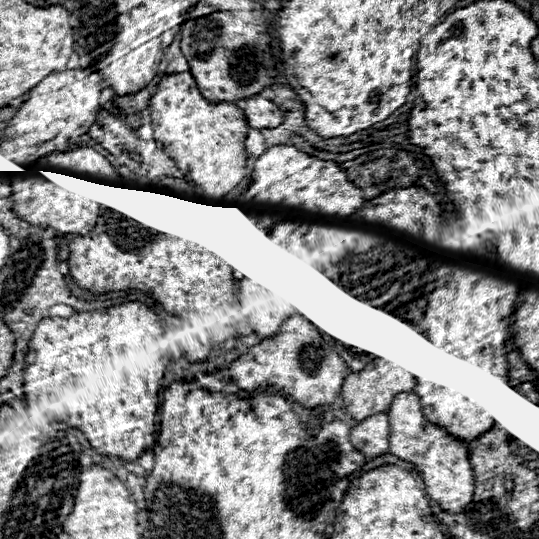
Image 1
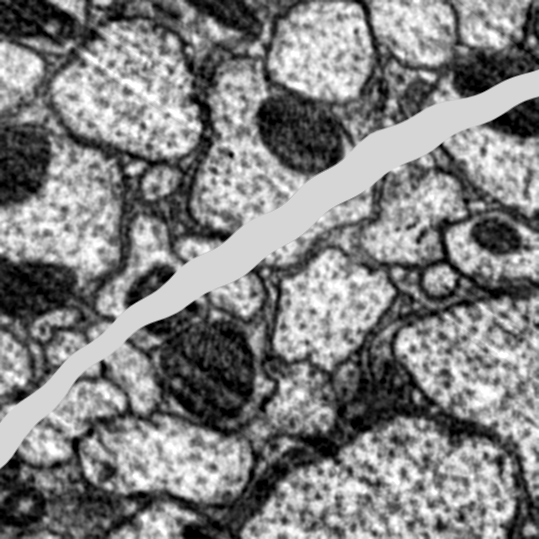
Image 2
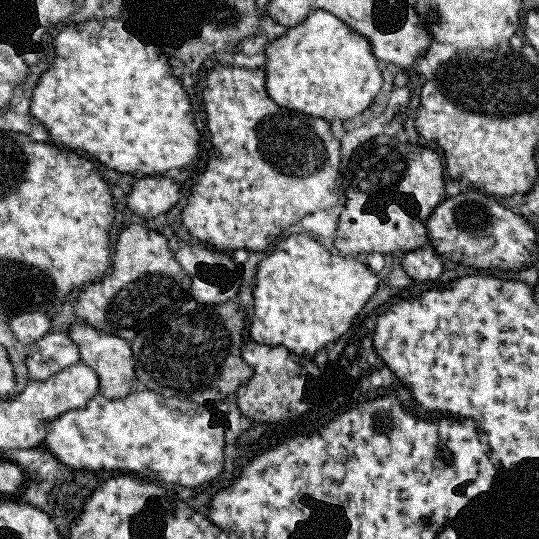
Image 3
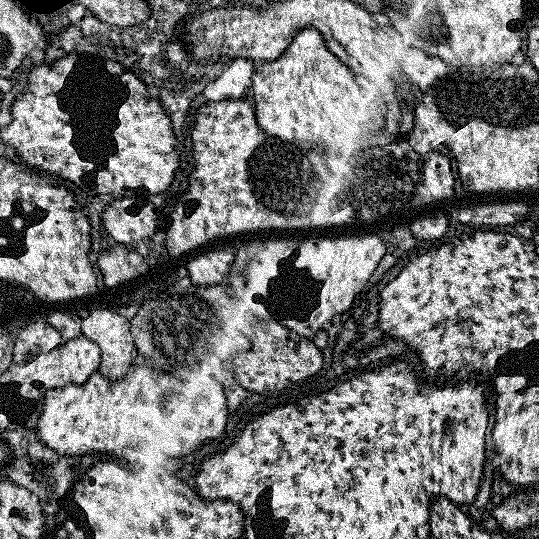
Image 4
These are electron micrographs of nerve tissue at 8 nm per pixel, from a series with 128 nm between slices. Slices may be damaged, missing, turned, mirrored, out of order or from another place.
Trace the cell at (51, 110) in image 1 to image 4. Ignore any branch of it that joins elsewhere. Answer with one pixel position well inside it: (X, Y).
(352, 35)

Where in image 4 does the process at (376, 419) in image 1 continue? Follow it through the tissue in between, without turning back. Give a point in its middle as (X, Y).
(38, 341)

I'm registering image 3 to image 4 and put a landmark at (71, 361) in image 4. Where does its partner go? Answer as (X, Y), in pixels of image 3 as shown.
(61, 384)

